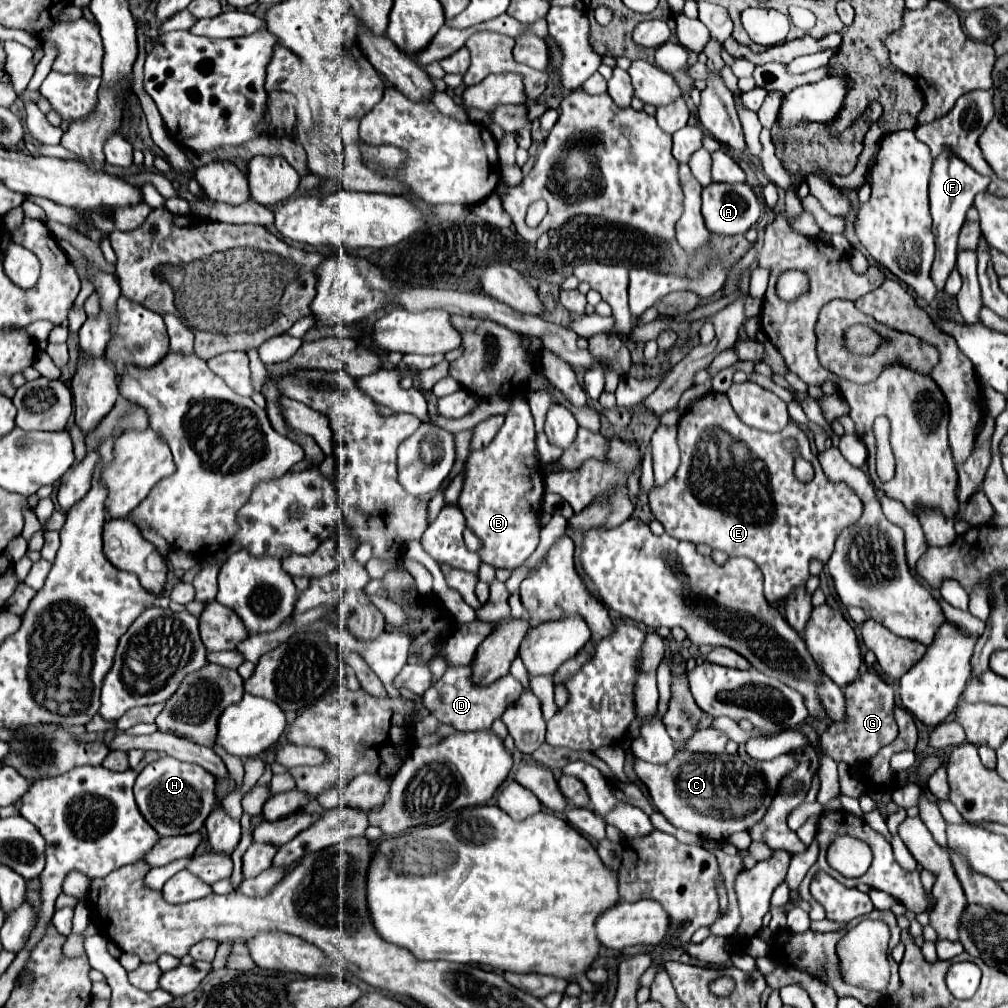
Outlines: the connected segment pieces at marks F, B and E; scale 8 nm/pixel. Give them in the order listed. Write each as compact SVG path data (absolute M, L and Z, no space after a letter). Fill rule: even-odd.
M941 153L933 163L933 175L929 185L929 201L931 201L931 217L933 217L933 233L935 233L935 261L931 267L931 279L935 281L937 289L943 291L947 277L957 267L957 237L965 223L965 215L973 205L973 197L987 189L989 177L975 173L969 165L965 165L959 157L951 153Z
M517 397L505 413L505 423L495 439L481 451L471 451L465 461L465 485L459 495L459 507L467 525L483 539L481 561L493 567L519 567L539 543L537 513L543 497L543 469L535 459L535 427L529 403Z
M707 393L681 417L677 441L681 449L681 465L665 487L651 489L649 505L653 515L675 539L691 541L695 545L705 543L711 549L727 553L729 557L747 557L755 561L763 571L765 597L769 603L781 603L791 595L791 591L803 587L809 579L811 559L825 565L835 549L839 533L857 523L863 513L863 503L855 491L849 489L849 485L843 485L841 481L827 481L817 457L811 453L807 435L795 423L789 423L779 433L753 429L741 423L727 397L721 393ZM787 439L793 439L797 443L797 453L801 453L801 457L813 465L815 479L811 483L801 483L793 475L795 455L783 447L783 441Z

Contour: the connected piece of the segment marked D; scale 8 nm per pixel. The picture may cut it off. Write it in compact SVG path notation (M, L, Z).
M455 667L447 669L447 673L433 687L427 689L427 693L423 695L423 705L439 723L451 725L457 731L475 731L491 727L491 723L501 717L513 701L519 699L521 691L523 685L511 675L505 675L491 685L475 685L471 667Z

